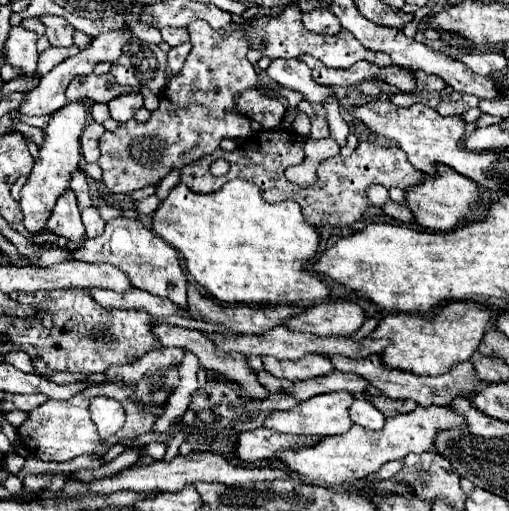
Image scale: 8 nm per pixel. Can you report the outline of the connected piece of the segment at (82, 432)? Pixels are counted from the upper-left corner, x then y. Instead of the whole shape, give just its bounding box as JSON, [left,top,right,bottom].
[18,348,184,462]

